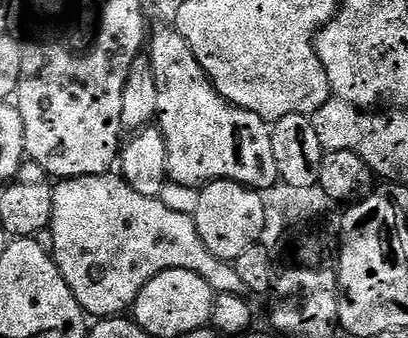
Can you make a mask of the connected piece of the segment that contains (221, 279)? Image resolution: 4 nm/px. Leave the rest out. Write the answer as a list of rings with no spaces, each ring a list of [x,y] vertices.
[[[108,177],[70,178],[61,181],[54,189],[50,253],[85,315],[103,320],[131,311],[142,288],[146,288],[151,278],[167,270],[194,272],[202,276],[202,280],[206,280],[206,284],[210,284],[216,294],[239,295],[244,290],[242,280],[238,280],[235,265],[210,256],[206,244],[202,244],[198,236],[193,215],[170,212],[170,208],[166,208],[166,204],[162,204],[159,198],[138,196],[138,192],[134,192],[123,177]]]

